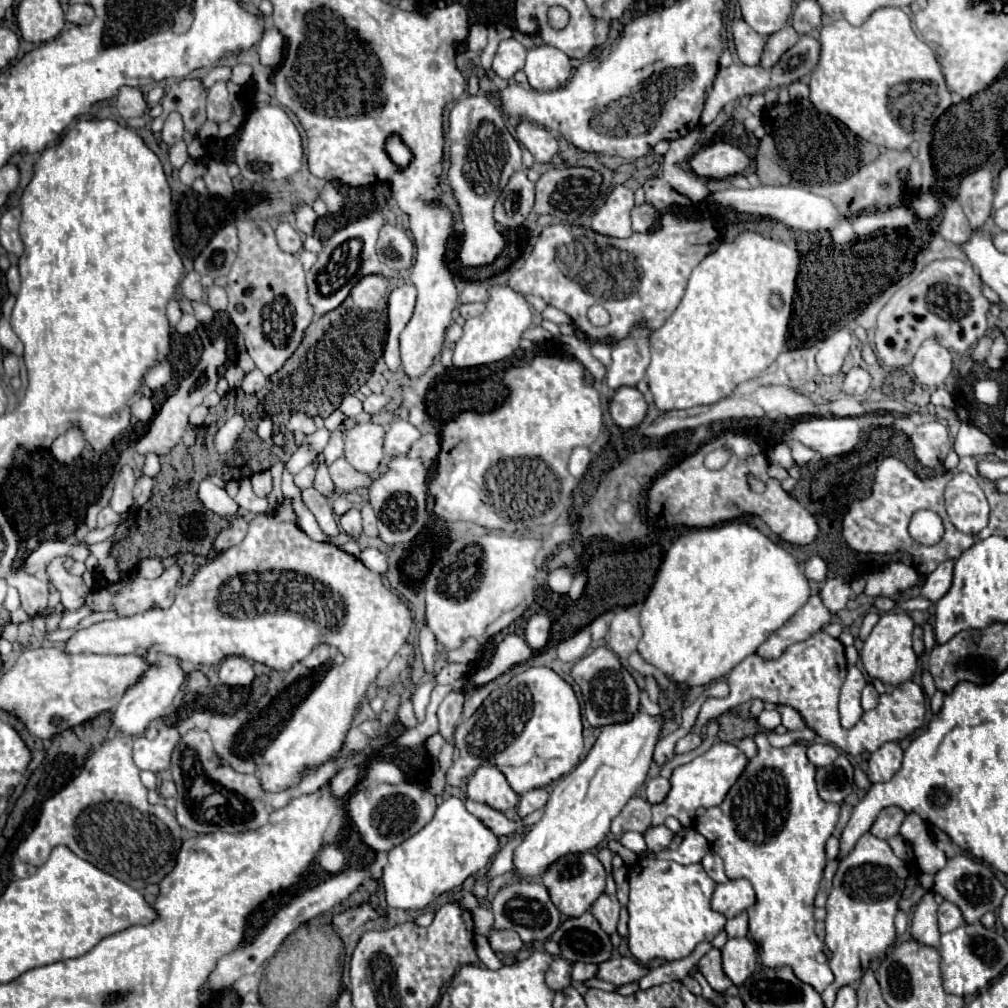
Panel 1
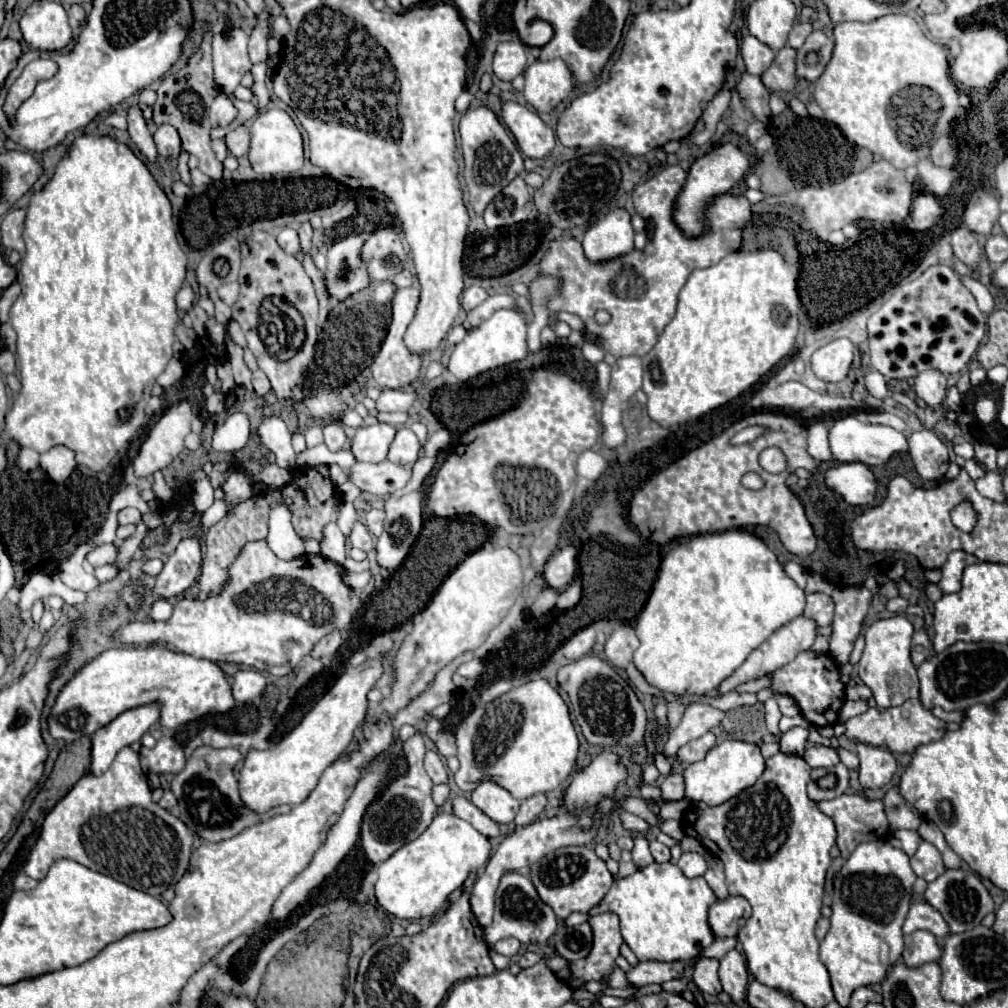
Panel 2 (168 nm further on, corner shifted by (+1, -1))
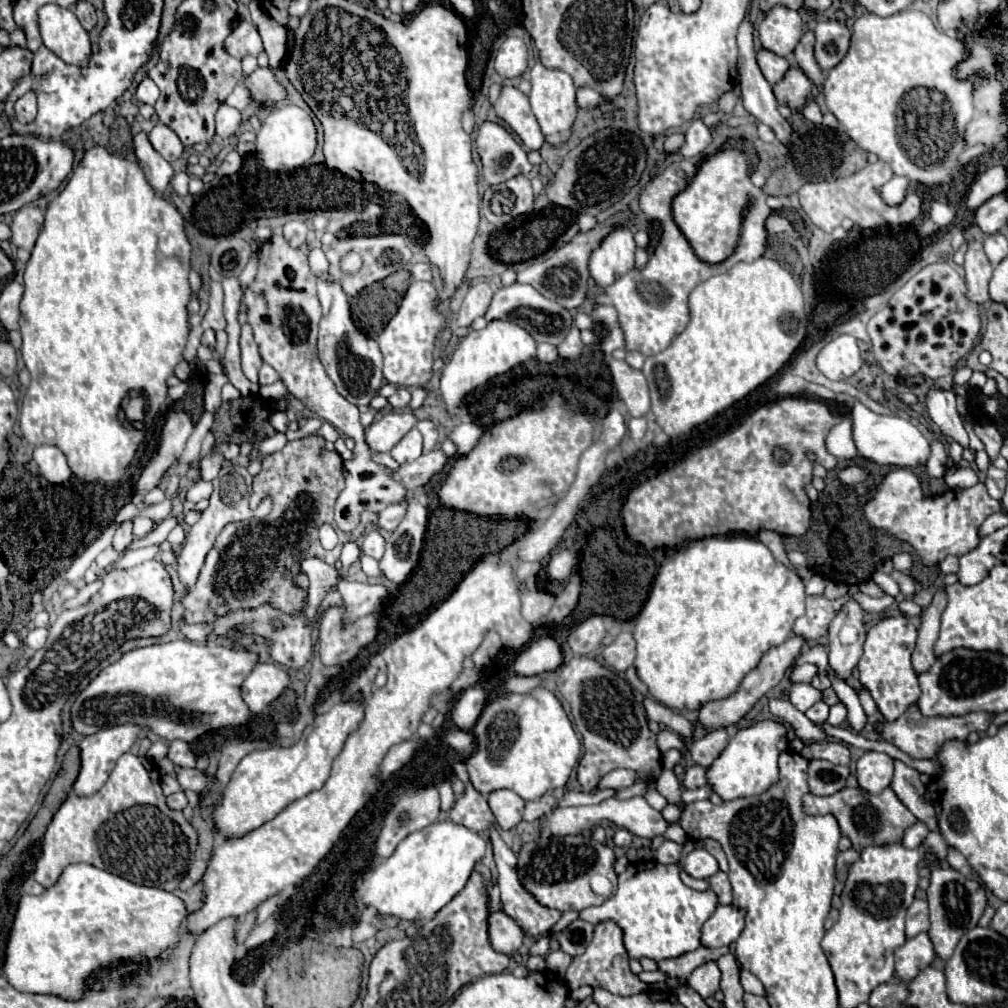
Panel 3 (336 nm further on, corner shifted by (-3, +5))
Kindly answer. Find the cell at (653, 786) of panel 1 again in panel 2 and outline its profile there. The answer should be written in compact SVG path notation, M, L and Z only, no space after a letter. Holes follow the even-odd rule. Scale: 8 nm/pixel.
M669 774L661 782L661 792L665 800L681 800L685 796L685 780L683 774Z

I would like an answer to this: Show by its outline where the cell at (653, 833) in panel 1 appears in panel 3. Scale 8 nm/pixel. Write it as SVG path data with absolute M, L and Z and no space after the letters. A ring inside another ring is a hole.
M665 840L657 850L655 850L655 860L661 864L675 864L681 860L681 846L677 842Z

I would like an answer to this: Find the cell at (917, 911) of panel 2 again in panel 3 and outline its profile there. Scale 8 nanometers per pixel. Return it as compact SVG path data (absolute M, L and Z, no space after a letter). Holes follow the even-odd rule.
M915 900L907 910L905 934L907 938L913 938L919 932L927 932L927 930L929 930L929 906L925 900Z

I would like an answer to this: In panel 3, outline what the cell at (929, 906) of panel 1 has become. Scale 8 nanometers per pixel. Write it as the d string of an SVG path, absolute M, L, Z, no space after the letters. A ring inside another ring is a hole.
M927 932L909 938L895 954L895 972L907 982L935 960L933 942Z

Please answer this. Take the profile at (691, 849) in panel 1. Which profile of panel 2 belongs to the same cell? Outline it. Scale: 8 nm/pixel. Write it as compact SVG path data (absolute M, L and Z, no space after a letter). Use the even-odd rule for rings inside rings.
M685 852L685 854L679 858L677 866L681 868L681 872L683 872L687 878L703 876L705 870L707 870L705 858L703 858L701 854L697 854L697 852Z

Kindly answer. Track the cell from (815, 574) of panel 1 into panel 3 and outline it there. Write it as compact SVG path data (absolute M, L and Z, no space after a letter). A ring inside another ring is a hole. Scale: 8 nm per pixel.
M813 574L809 580L807 580L807 594L823 594L825 586L827 586L827 580L821 578L819 574Z

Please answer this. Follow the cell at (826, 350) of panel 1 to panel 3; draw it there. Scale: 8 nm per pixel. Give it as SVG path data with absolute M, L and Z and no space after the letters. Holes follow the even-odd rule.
M849 334L833 338L817 356L817 368L829 380L845 380L861 368L861 354L857 340Z

